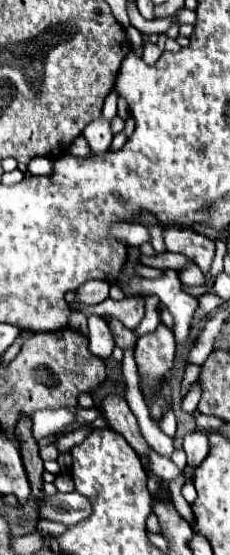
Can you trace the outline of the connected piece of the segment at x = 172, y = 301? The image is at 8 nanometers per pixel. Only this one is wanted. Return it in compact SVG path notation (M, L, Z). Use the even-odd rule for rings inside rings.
M164 270L164 276L160 276L156 280L134 278L128 282L124 292L126 292L126 296L136 296L136 294L158 296L162 306L174 318L174 336L176 336L178 350L182 350L186 346L190 324L192 324L194 312L198 308L198 298L182 290L182 284L178 280L178 272Z

